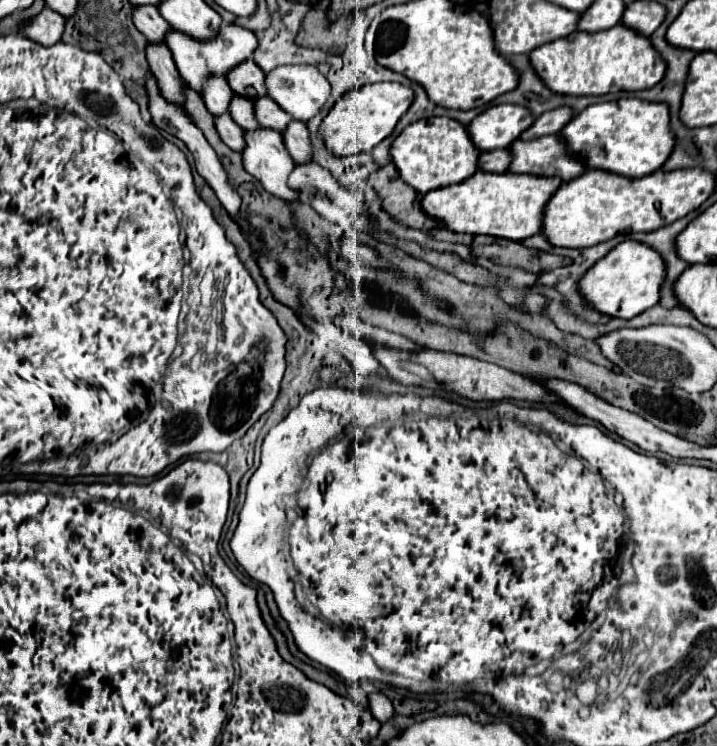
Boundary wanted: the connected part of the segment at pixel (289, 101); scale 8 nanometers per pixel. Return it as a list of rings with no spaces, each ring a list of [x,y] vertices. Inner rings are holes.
[[[312,65],[276,67],[274,71],[266,73],[266,89],[268,89],[270,99],[274,99],[288,115],[292,115],[294,119],[298,119],[302,123],[308,123],[314,115],[318,115],[322,111],[322,107],[326,105],[330,91],[332,91],[328,79]]]

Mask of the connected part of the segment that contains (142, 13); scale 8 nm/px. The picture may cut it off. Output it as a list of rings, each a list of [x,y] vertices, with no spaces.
[[[144,5],[144,7],[134,7],[134,25],[148,37],[150,43],[154,45],[164,45],[166,43],[166,33],[172,31],[172,25],[158,13],[156,7]]]

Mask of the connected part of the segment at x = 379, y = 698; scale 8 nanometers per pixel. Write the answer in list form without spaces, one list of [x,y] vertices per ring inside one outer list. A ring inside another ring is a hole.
[[[370,693],[370,711],[374,713],[374,717],[380,721],[380,723],[386,723],[394,717],[394,705],[392,701],[382,695],[382,693]]]

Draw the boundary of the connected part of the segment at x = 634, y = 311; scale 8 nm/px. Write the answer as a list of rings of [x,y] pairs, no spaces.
[[[624,241],[600,259],[580,281],[580,291],[600,313],[632,319],[660,303],[660,291],[666,281],[666,261],[656,249],[640,241]]]

